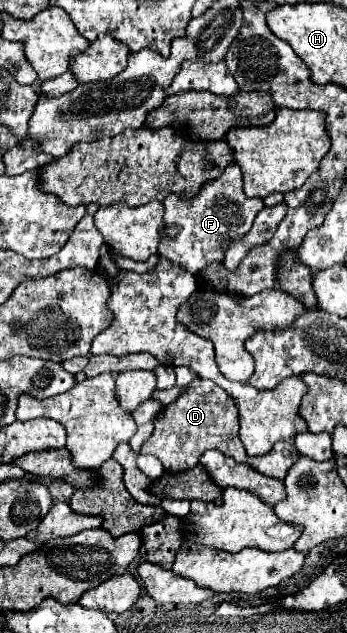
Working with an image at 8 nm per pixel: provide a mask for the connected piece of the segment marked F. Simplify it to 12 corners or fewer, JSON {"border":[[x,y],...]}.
{"border":[[232,163],[196,197],[170,193],[158,255],[190,273],[224,259],[262,199]]}

